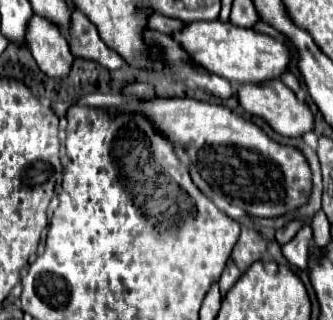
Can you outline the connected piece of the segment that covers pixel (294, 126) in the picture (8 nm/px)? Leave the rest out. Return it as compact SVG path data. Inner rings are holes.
M269 79L267 83L255 83L255 85L239 85L237 87L237 99L239 105L249 115L263 117L277 133L287 137L301 137L307 131L313 129L313 115L309 107L295 97L295 93L281 83L281 79Z

